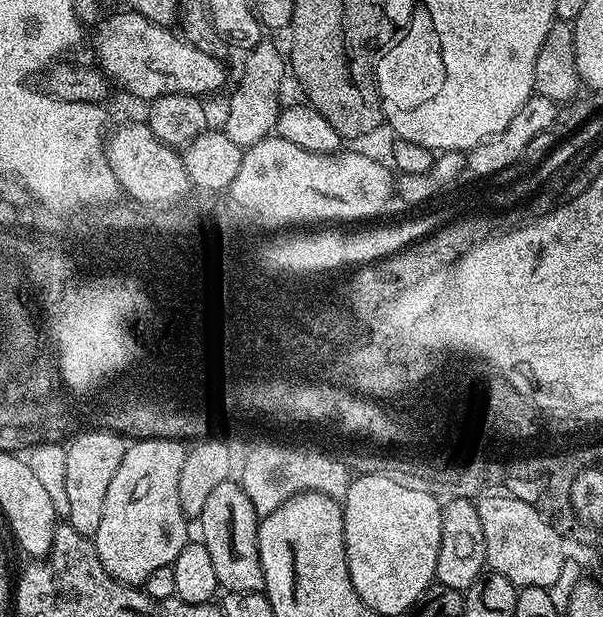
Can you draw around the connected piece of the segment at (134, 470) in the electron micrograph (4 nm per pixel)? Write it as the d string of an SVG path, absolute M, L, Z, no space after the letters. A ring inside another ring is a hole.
M167 436L131 441L124 452L124 460L120 460L120 468L116 468L116 476L112 476L112 484L108 484L100 528L96 528L92 541L100 564L104 564L107 572L126 586L141 587L156 568L173 566L176 556L180 556L187 544L188 517L181 510L180 482L188 450L181 445L181 441Z

